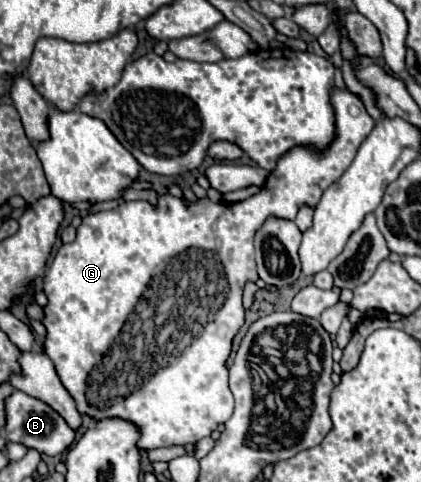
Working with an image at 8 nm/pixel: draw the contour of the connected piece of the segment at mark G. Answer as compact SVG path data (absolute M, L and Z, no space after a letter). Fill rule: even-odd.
M335 88L331 90L331 106L335 112L335 138L333 142L325 148L325 150L315 150L309 146L295 146L291 148L287 154L283 154L277 160L277 168L269 174L267 182L263 184L261 192L243 200L243 202L235 202L235 204L225 204L225 202L211 202L207 196L205 198L197 198L195 202L187 200L187 198L177 198L171 194L161 194L157 198L157 206L149 204L147 200L137 200L137 202L125 202L113 210L105 210L105 212L97 212L97 214L89 214L83 218L81 226L77 228L77 238L71 244L63 244L53 262L51 262L51 272L47 270L47 276L43 278L43 292L47 296L47 306L43 306L43 326L47 330L47 336L43 340L43 348L45 354L51 358L51 362L55 364L55 370L63 382L63 386L67 388L67 392L73 396L77 410L81 416L91 416L93 420L103 420L103 418L123 418L131 424L137 426L141 438L137 442L139 450L155 450L155 448L169 448L169 446L185 446L189 442L199 442L205 436L211 436L211 432L219 426L225 424L227 418L231 418L233 414L233 394L229 390L229 368L227 368L227 358L231 354L231 346L233 346L233 338L235 334L241 330L241 326L245 324L245 308L243 308L243 286L247 282L257 282L257 270L255 270L255 260L253 260L253 236L259 230L259 226L263 226L263 222L267 218L287 218L287 220L295 220L299 208L309 206L315 208L323 196L323 192L327 190L327 186L331 186L333 182L337 182L341 178L341 174L349 168L349 164L355 158L357 148L361 146L361 142L365 140L365 136L373 130L373 118L367 114L361 98L357 94L351 94L347 88ZM183 322L197 322L193 334L195 338L189 340L189 346L177 346L177 342L181 342L183 336ZM141 366L145 366L145 374L139 374L139 380L121 380L125 378L125 374L135 374L141 372Z

